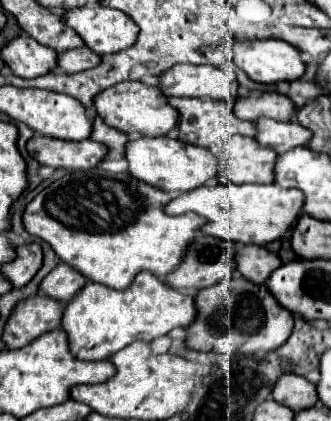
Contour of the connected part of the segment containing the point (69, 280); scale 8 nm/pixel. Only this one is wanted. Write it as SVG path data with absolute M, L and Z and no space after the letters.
M60 263L40 285L40 293L48 295L56 301L68 303L82 287L86 285L86 279L82 273L78 273L74 267Z

